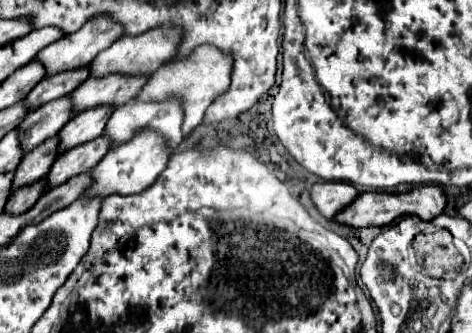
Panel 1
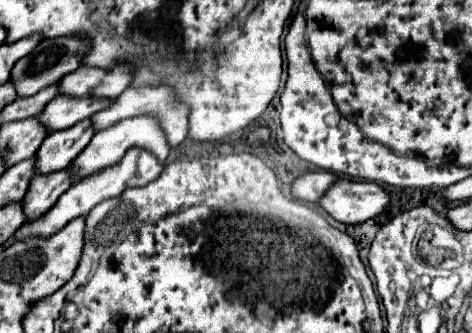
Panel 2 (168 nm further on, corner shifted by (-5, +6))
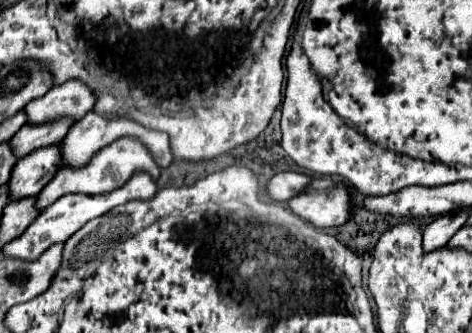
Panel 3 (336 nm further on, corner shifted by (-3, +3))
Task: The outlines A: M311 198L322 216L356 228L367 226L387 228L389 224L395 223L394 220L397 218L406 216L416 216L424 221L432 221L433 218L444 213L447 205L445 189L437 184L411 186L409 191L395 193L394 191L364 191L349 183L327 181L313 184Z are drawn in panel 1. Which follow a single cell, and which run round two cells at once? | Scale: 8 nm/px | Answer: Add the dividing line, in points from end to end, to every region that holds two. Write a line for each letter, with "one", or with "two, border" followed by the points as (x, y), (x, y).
A: two, border (361, 190), (348, 204), (335, 218)

